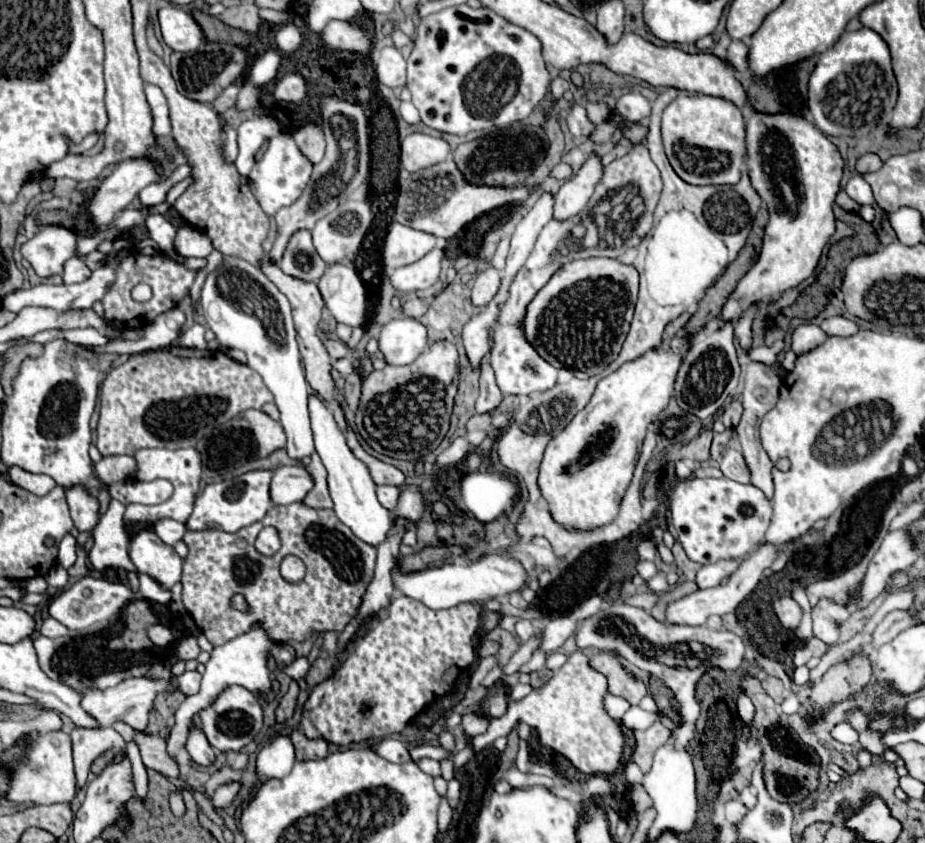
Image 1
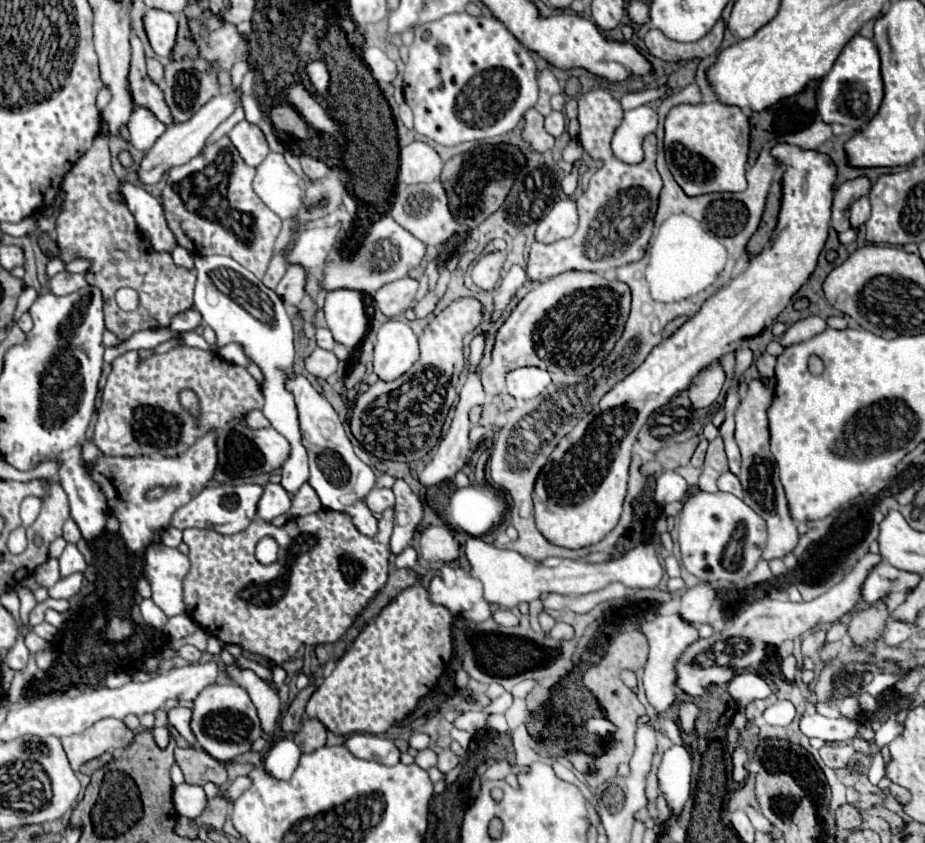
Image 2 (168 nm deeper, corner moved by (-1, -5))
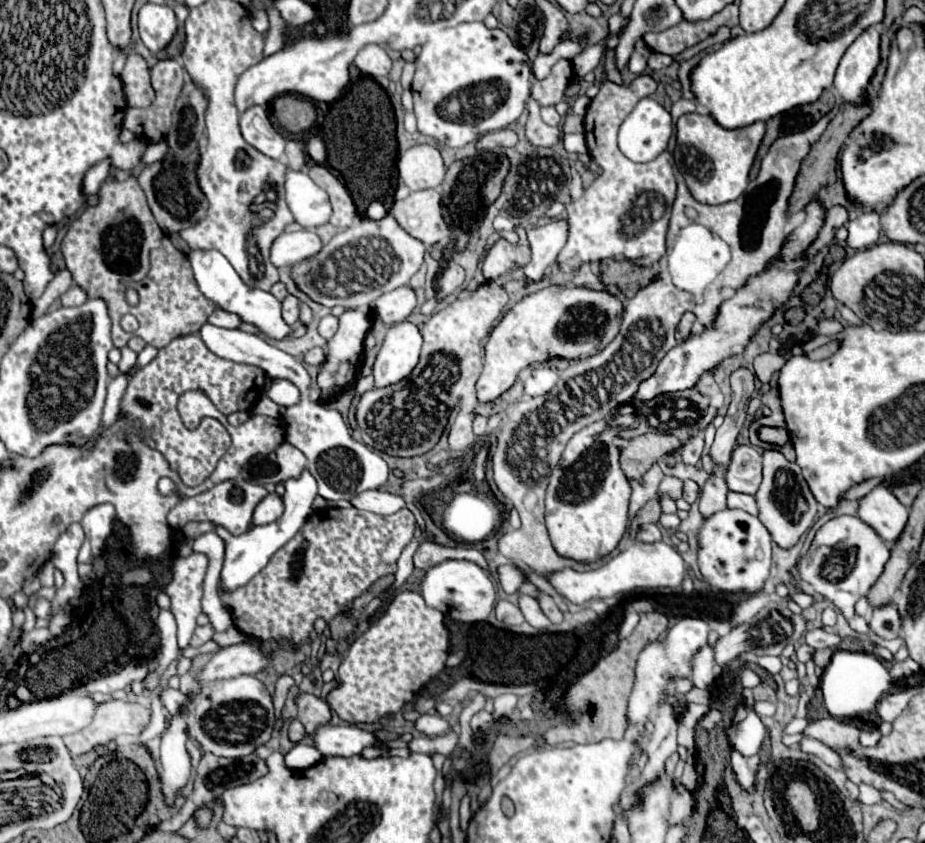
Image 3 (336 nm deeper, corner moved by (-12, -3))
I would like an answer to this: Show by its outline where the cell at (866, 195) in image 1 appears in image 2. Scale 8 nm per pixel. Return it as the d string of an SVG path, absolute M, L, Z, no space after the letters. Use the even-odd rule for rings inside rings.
M860 198L854 202L852 212L850 212L850 226L860 230L862 224L866 224L866 220L870 218L870 202L868 198Z

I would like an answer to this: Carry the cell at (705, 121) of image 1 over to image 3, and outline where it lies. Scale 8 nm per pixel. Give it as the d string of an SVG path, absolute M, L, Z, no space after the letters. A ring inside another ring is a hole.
M683 114L677 120L677 148L673 156L675 166L681 170L693 198L703 204L723 204L739 198L749 184L749 170L763 134L763 122L743 126L743 130L723 130L723 126L719 126L709 114Z

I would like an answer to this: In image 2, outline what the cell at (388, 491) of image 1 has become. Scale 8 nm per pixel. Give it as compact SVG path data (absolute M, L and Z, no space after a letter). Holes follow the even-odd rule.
M374 488L368 492L368 496L364 498L364 502L368 504L368 508L374 514L382 514L386 508L394 506L394 492L386 490L386 488Z

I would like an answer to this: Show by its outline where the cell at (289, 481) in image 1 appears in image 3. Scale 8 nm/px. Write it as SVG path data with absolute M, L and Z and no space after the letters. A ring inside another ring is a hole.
M267 494L253 514L253 524L269 524L279 520L279 514L283 514L283 498L279 494Z

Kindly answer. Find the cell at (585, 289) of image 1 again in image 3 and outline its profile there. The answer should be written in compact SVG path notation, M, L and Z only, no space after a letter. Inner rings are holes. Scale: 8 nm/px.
M547 286L533 294L527 294L523 300L519 300L495 326L495 330L489 336L489 342L485 346L485 366L477 380L477 398L479 402L491 402L499 398L503 392L507 392L521 370L535 368L539 364L555 362L555 360L583 360L589 356L595 356L603 348L607 348L613 338L619 334L619 326L623 322L623 302L619 296L611 294L609 290L593 290L587 286Z

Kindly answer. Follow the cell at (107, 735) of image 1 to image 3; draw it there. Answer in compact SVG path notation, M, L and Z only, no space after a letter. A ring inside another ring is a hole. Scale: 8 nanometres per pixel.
M111 700L99 706L97 716L85 730L65 736L71 756L81 756L97 746L105 746L117 736L139 736L149 724L149 710L135 702Z

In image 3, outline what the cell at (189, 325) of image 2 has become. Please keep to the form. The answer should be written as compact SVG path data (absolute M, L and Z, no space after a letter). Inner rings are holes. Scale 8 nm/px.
M215 310L215 312L207 318L207 322L211 322L213 326L221 326L221 328L239 328L239 324L241 324L239 316L229 314L229 312L225 312L225 310Z

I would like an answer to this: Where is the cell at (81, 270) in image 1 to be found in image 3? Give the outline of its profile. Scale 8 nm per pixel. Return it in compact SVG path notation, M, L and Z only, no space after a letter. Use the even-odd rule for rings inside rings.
M75 284L61 296L63 306L79 306L85 300L87 300L87 294L83 294L83 290L79 290L79 286L75 286Z

